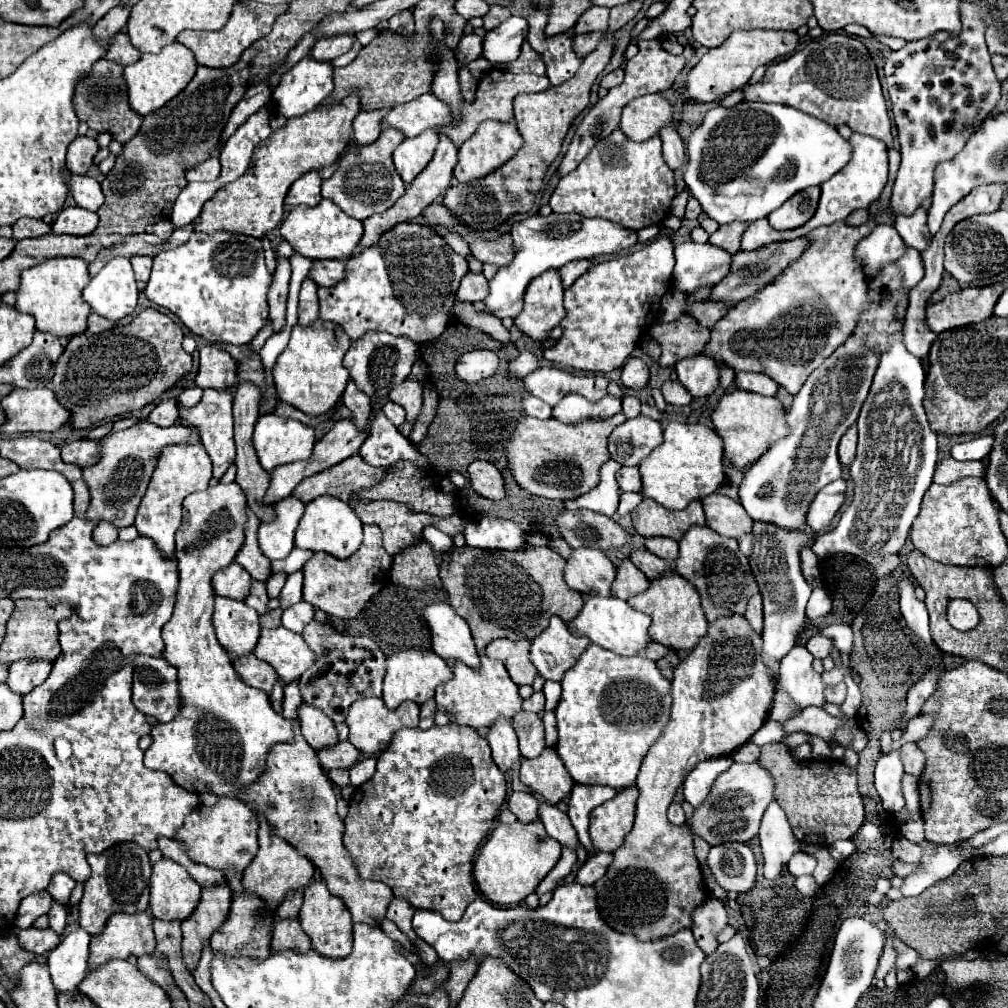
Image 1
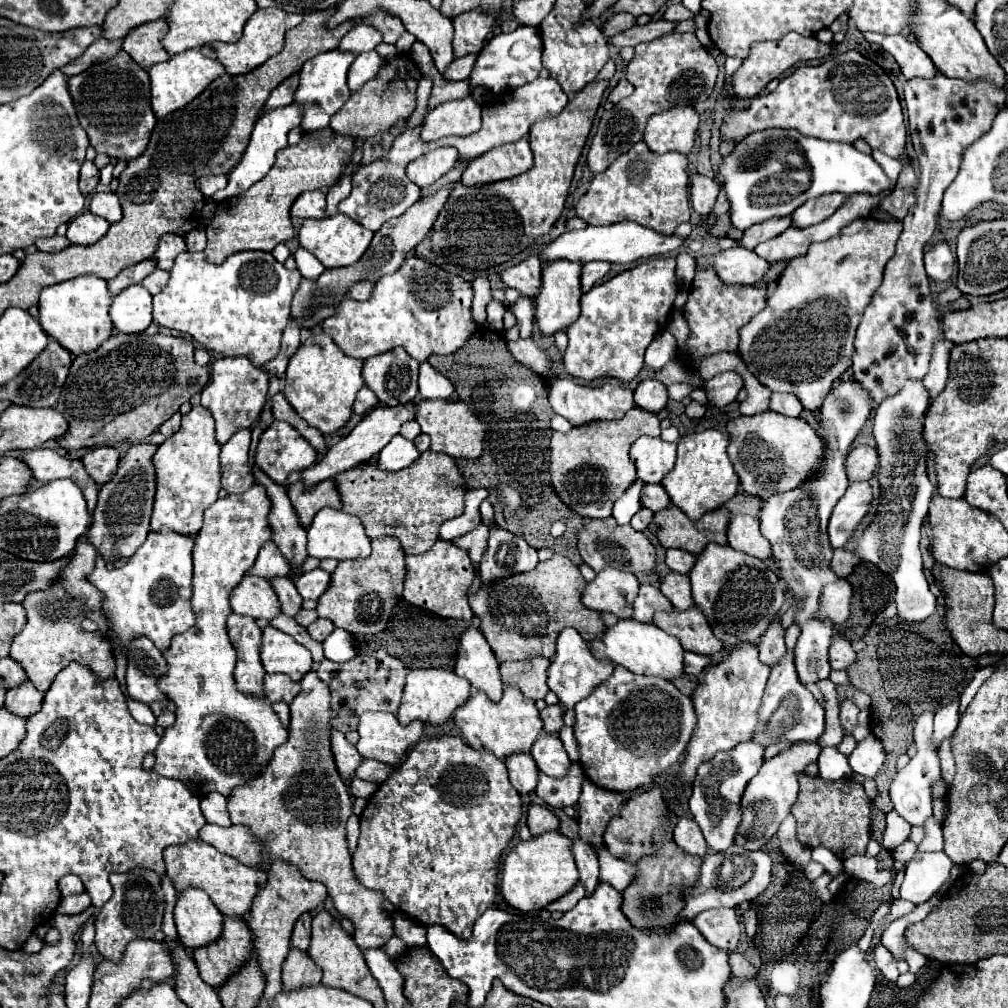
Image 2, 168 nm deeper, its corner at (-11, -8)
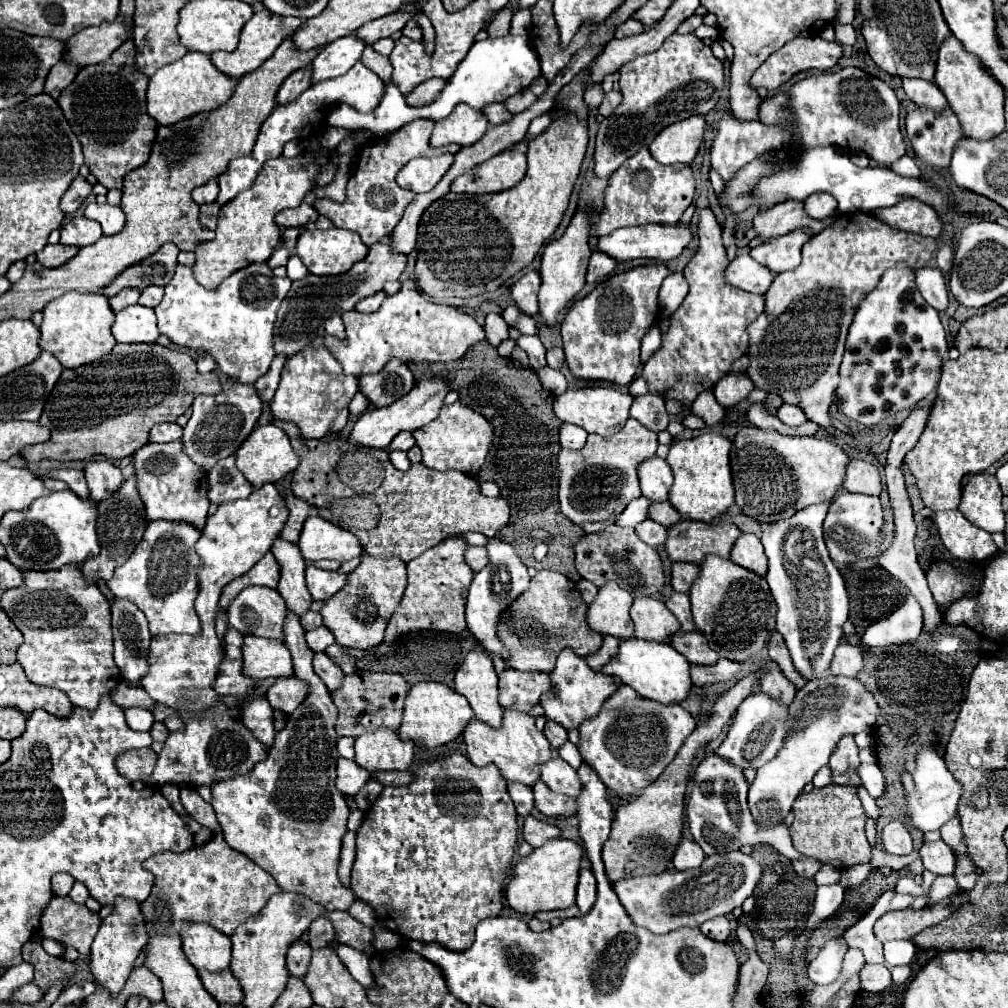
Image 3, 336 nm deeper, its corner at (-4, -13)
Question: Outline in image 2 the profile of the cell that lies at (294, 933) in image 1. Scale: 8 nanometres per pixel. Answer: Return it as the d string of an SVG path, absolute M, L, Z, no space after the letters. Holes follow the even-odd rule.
M292 947L282 965L284 989L298 989L302 985L314 985L320 979L322 979L322 971L318 971L318 965L314 965L312 957L306 951Z

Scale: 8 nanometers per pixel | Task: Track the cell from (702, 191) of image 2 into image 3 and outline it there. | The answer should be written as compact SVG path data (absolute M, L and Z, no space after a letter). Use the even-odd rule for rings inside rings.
M709 208L699 210L699 250L693 256L693 260L685 266L685 280L689 284L689 294L683 300L683 304L679 306L679 310L671 316L671 326L669 330L663 334L663 344L661 348L643 364L641 376L645 378L649 392L663 396L665 400L677 400L681 404L681 412L691 410L693 400L705 392L711 390L725 374L729 374L733 362L737 358L741 358L747 348L749 348L749 334L747 334L747 326L763 312L765 308L765 298L759 294L749 294L745 290L733 288L731 284L725 282L723 274L727 268L727 252L721 240L721 226L715 220L715 214Z

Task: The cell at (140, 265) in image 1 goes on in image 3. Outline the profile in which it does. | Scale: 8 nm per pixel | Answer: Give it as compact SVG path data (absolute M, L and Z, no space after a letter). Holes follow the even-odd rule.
M149 286L141 292L141 298L139 298L139 304L141 306L147 306L147 308L155 308L163 298L163 288L161 286Z

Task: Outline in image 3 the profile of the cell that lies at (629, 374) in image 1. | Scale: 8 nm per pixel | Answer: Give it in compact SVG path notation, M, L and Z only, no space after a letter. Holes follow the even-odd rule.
M655 394L637 396L631 406L631 418L639 420L649 430L661 432L669 424L669 414L665 410L665 400Z

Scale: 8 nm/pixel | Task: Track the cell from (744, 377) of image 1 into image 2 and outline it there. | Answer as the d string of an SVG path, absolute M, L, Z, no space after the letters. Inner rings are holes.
M772 393L770 395L770 409L782 415L790 415L790 417L798 417L802 411L802 405L798 401L798 397L790 395L790 393Z

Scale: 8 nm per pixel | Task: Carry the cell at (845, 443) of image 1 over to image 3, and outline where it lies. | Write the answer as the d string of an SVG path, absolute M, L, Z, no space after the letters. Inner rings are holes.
M851 460L847 466L847 476L843 482L847 492L859 492L859 494L881 494L881 476L877 466L865 460Z

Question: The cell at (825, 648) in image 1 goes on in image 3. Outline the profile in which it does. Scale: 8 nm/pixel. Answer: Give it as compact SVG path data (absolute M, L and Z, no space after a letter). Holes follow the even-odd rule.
M843 642L837 646L833 662L831 662L831 674L839 676L857 676L859 670L863 668L863 650L859 646L853 646L849 642Z

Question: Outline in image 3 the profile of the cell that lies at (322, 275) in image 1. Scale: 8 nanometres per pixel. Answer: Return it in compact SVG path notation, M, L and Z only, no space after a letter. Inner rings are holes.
M377 292L377 294L373 294L373 296L369 296L369 298L363 298L357 306L355 306L355 310L357 312L365 312L365 314L371 314L371 312L375 312L375 310L379 310L379 306L381 306L381 302L387 298L387 294L385 292Z

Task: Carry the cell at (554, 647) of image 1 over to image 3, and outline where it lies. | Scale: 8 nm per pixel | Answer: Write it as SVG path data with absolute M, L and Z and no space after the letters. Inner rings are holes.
M563 650L557 658L557 666L555 670L549 674L551 676L551 692L541 696L541 706L543 706L543 716L547 720L553 720L557 724L561 724L565 730L577 728L583 720L593 718L595 714L599 714L603 702L617 690L617 682L601 672L593 672L585 658L579 658L573 654L573 650Z

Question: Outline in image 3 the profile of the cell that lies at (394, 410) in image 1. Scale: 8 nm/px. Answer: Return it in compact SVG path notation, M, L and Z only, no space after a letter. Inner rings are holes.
M401 432L393 438L391 446L387 450L401 450L401 452L407 452L409 448L415 446L415 440L413 440L413 434L411 432Z

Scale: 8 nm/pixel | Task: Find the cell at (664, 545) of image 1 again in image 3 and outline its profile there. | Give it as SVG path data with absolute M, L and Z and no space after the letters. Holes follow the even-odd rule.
M675 562L673 572L671 572L671 586L675 588L675 592L689 592L695 578L699 576L699 570L701 568L697 564Z

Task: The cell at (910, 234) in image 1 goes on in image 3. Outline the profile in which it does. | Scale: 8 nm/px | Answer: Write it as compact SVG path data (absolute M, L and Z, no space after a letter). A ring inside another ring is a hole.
M927 266L923 270L917 270L915 276L917 276L915 278L917 290L925 298L925 302L929 306L933 306L937 312L947 310L947 306L949 306L949 294L947 294L947 284L945 284L945 278L943 278L941 270Z

